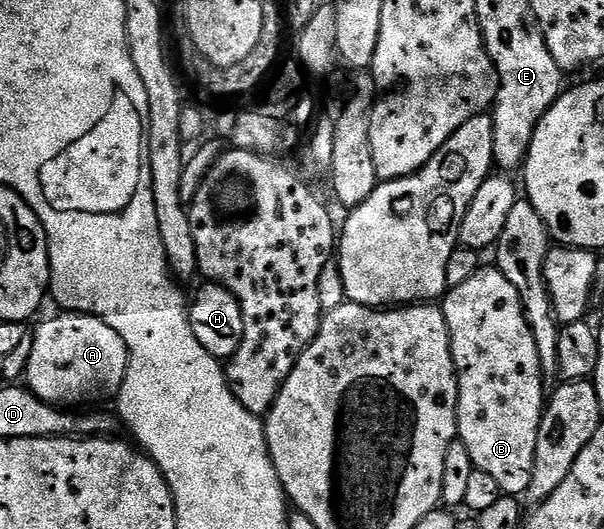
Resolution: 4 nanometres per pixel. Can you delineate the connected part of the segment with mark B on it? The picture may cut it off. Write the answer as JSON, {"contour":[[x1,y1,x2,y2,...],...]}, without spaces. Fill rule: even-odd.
{"contour":[[479,266,467,280,460,282,460,286,447,291,440,307,448,322,454,369,458,371,457,439,468,446,468,454,477,471,492,474,503,494,521,497,532,482,536,438,548,392,542,389,544,373,540,354,536,354,536,342,524,318,520,294,516,294,516,286,512,286,496,266]]}

